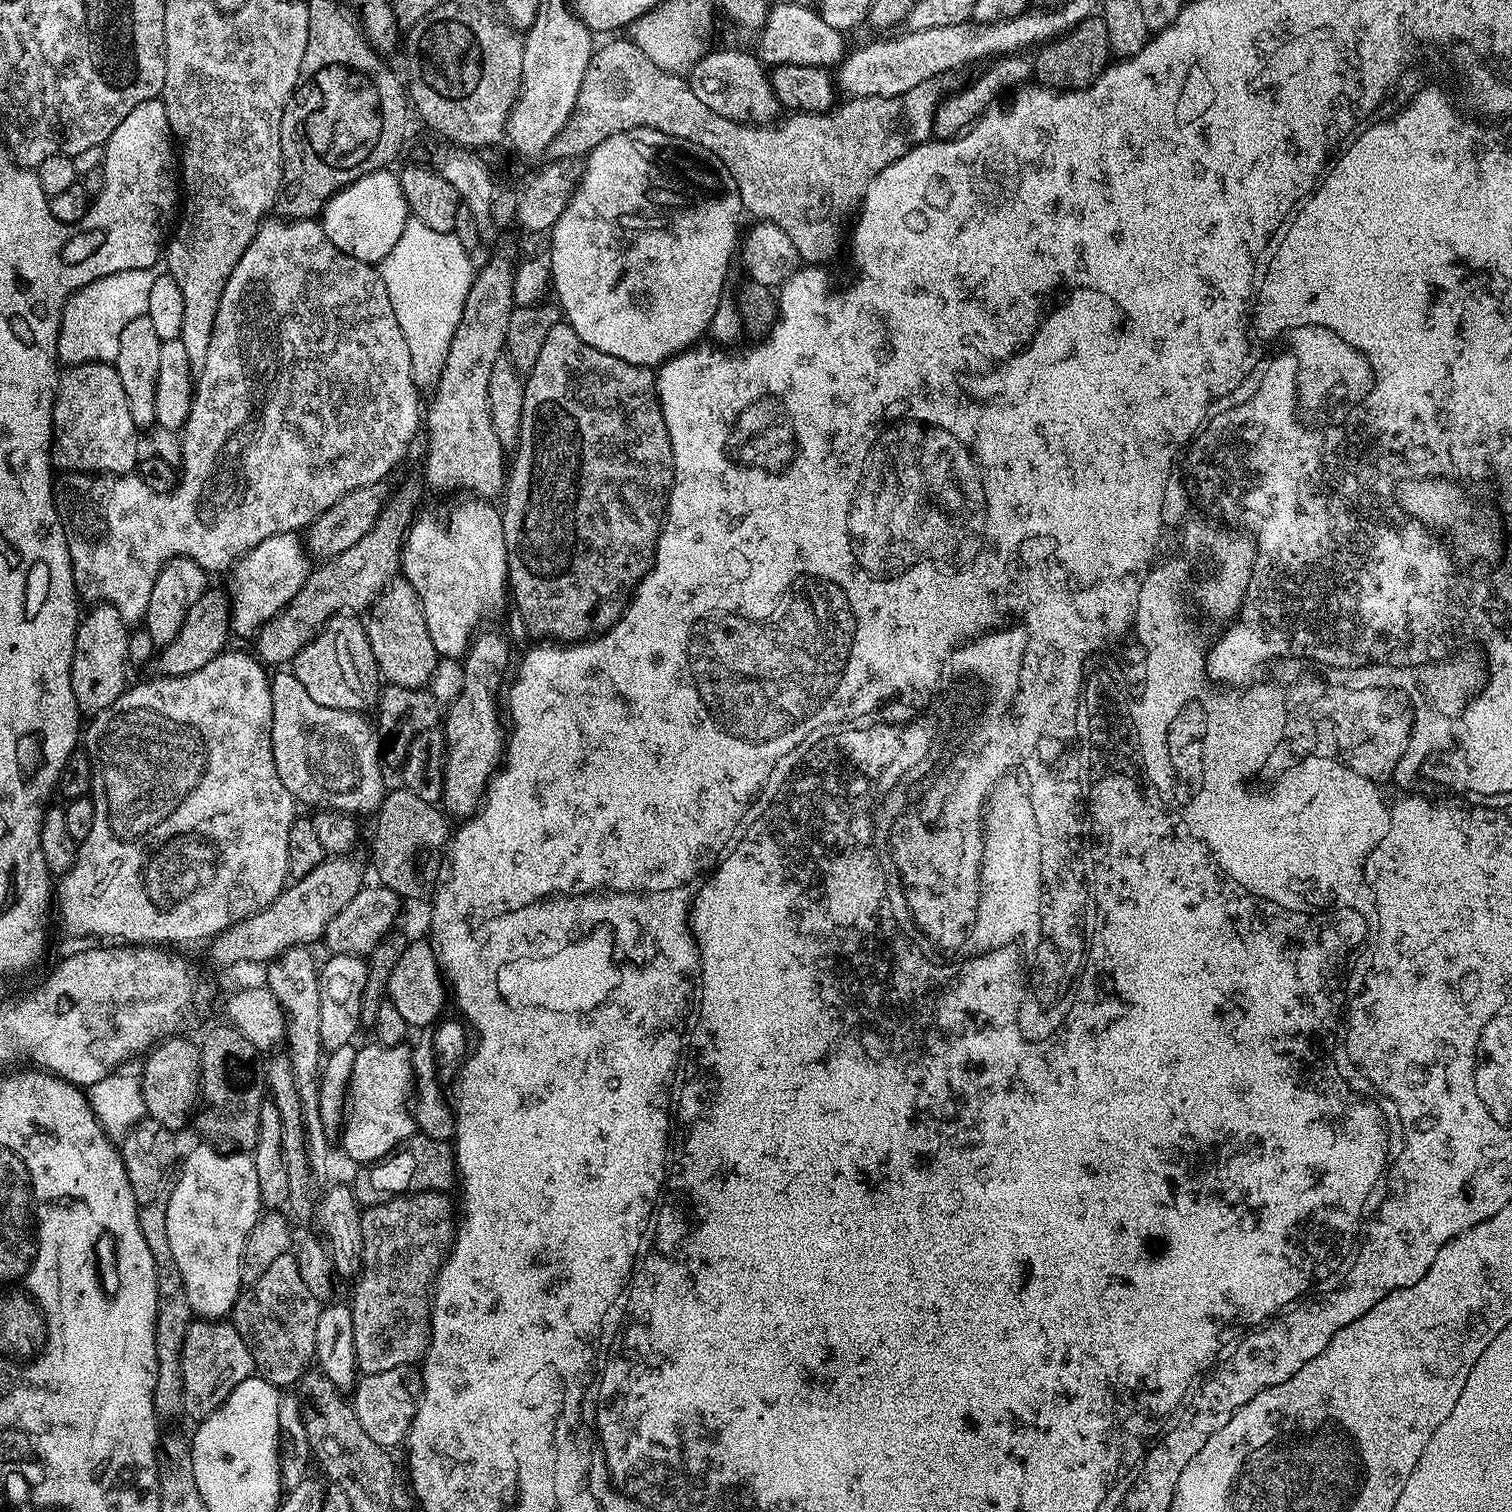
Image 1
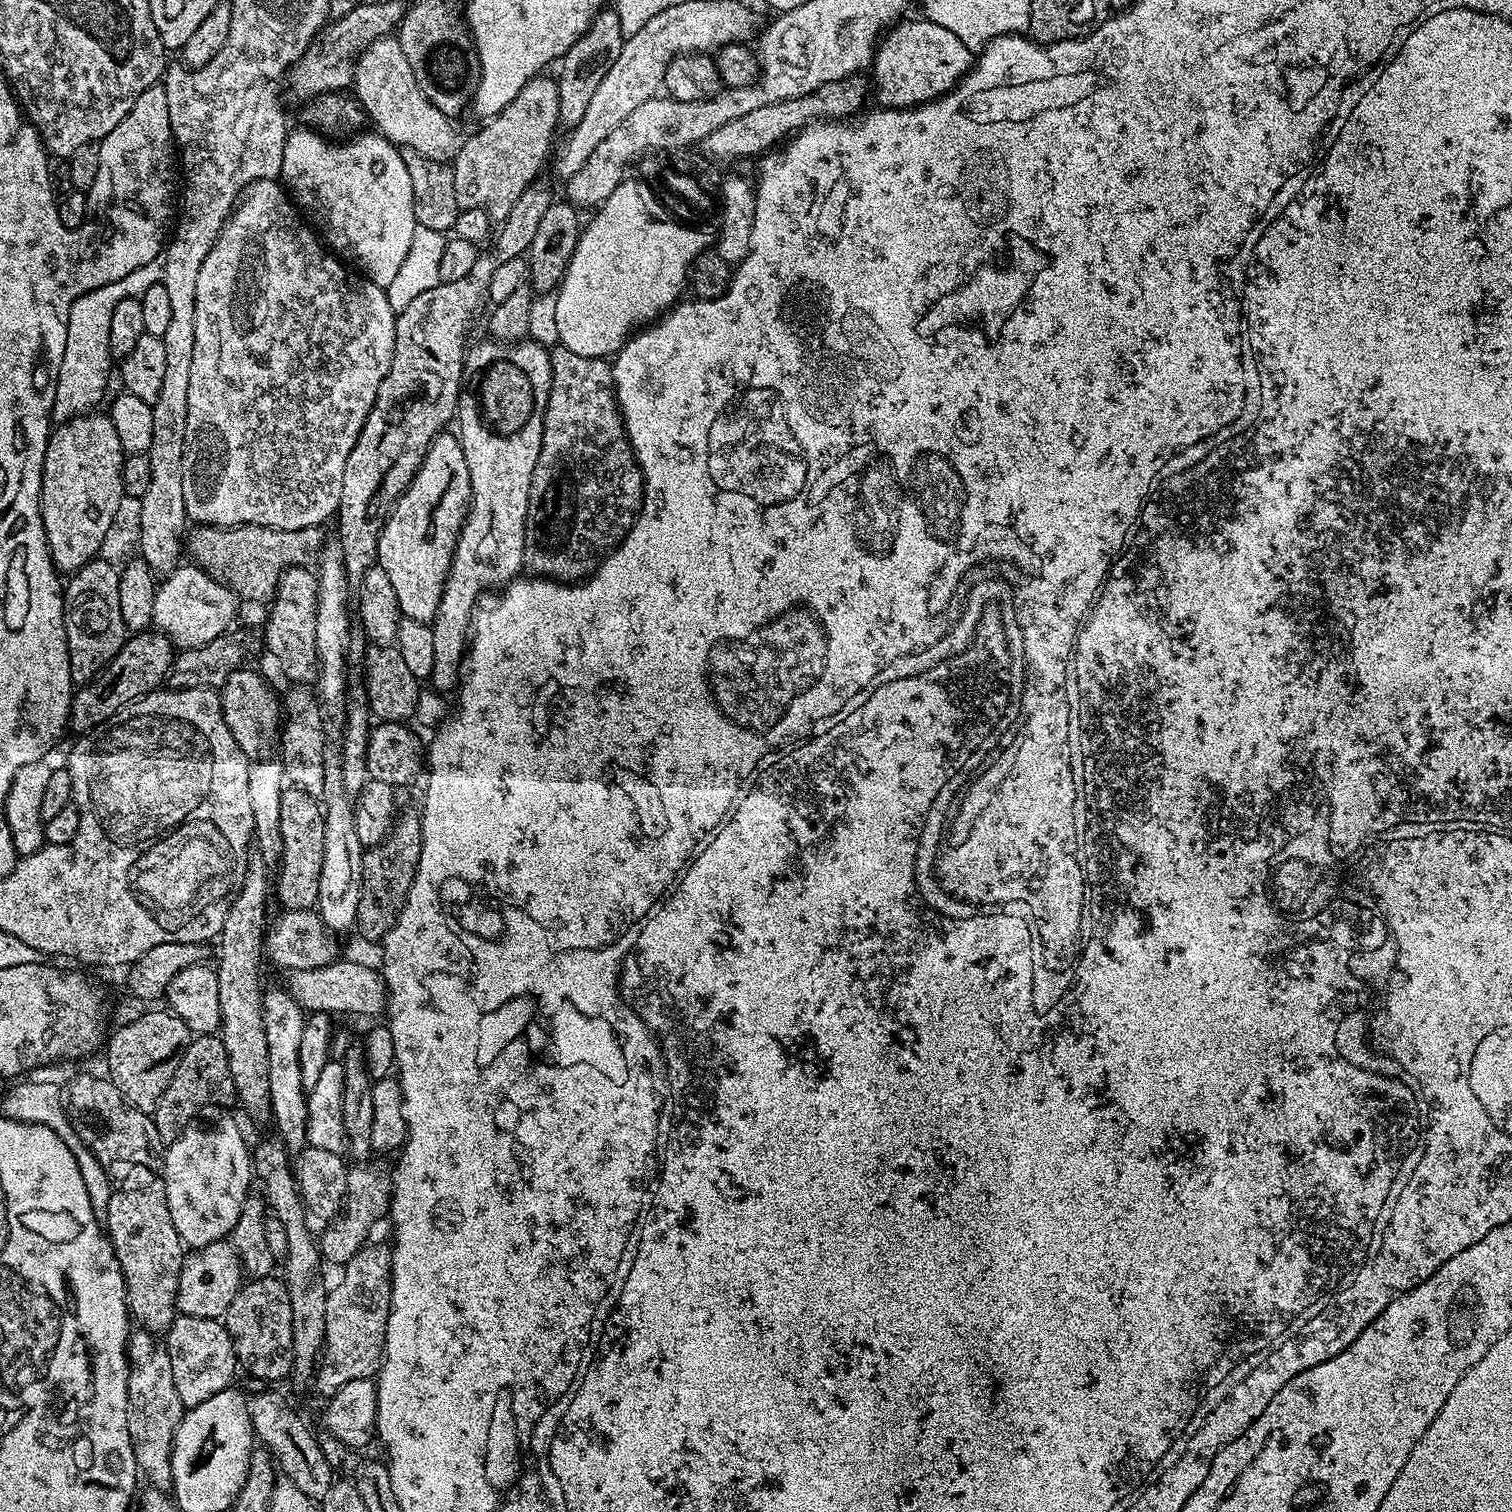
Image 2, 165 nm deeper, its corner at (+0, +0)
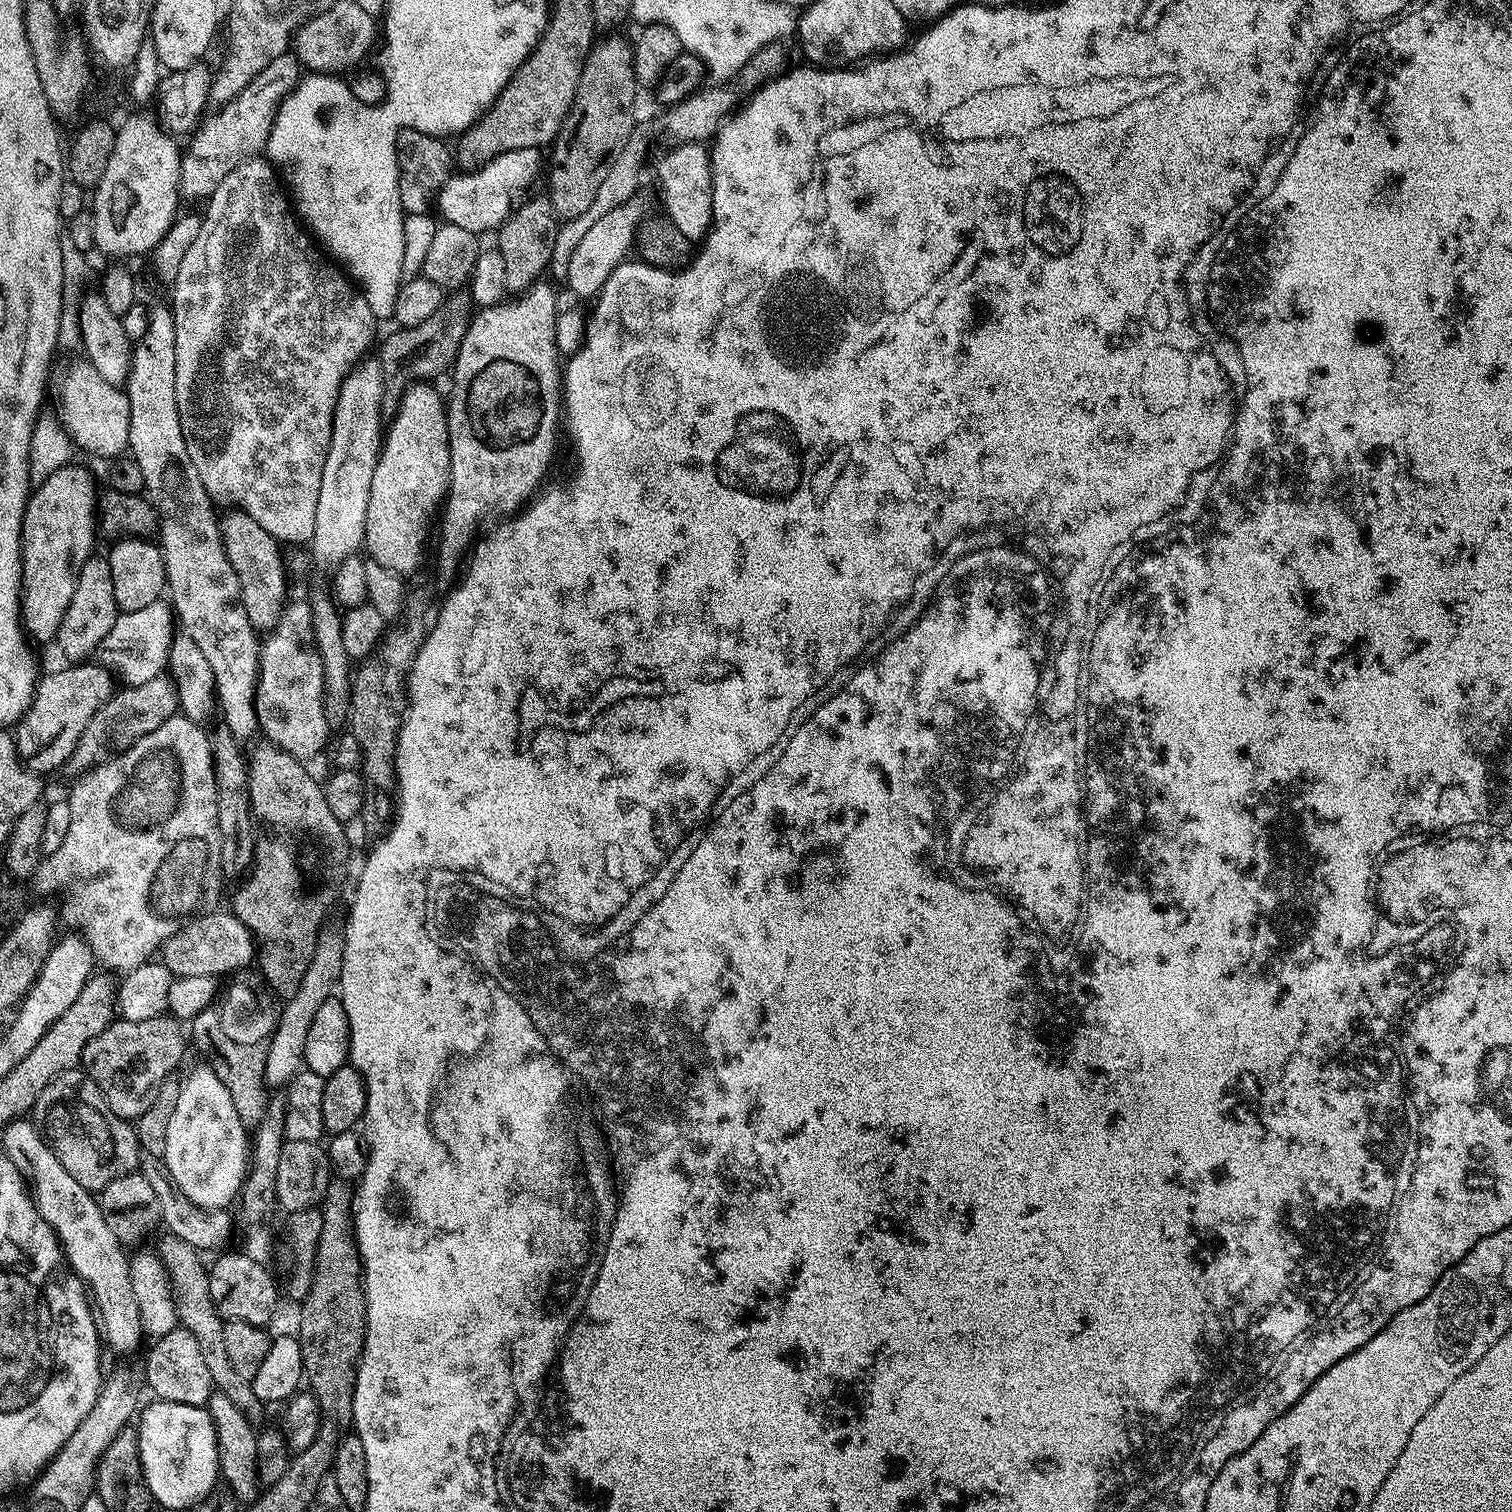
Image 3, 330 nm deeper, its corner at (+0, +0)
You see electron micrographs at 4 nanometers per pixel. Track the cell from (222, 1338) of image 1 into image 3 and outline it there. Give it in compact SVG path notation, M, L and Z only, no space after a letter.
M177 1327L170 1330L170 1334L155 1337L152 1349L144 1360L144 1376L146 1388L157 1400L166 1402L178 1402L195 1408L207 1405L212 1397L214 1385L210 1378L210 1370L206 1367L206 1361L202 1359L198 1342L190 1334L190 1330Z

